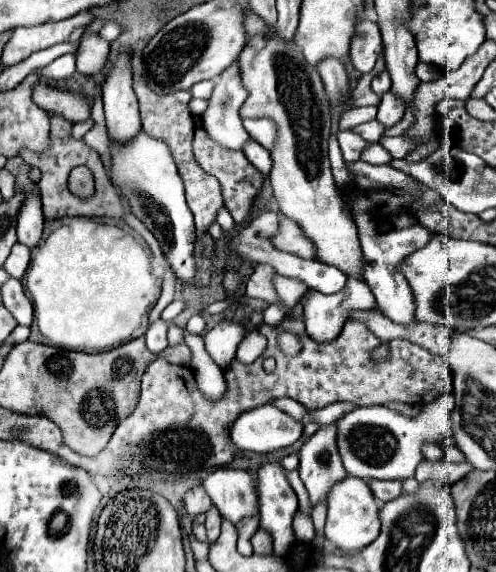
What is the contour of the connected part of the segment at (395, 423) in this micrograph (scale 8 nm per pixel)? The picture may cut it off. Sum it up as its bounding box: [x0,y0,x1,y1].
[337,394,455,480]

